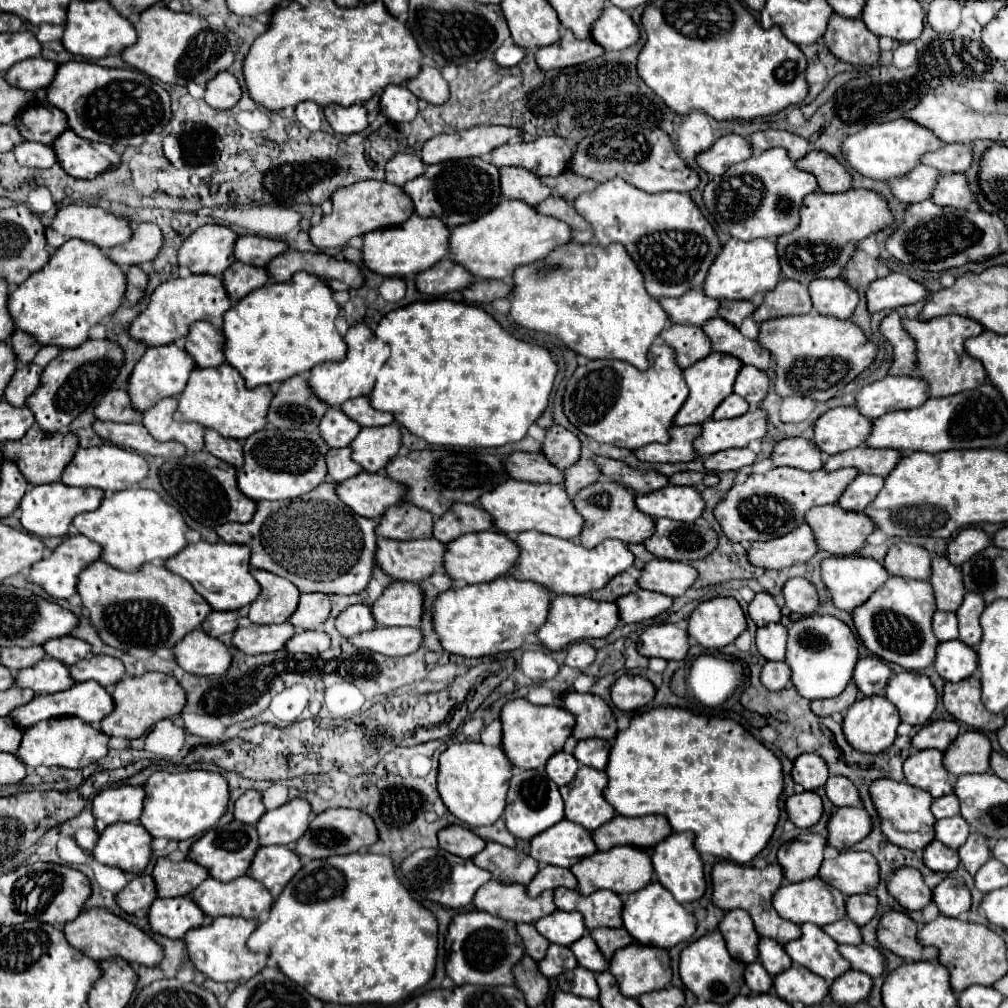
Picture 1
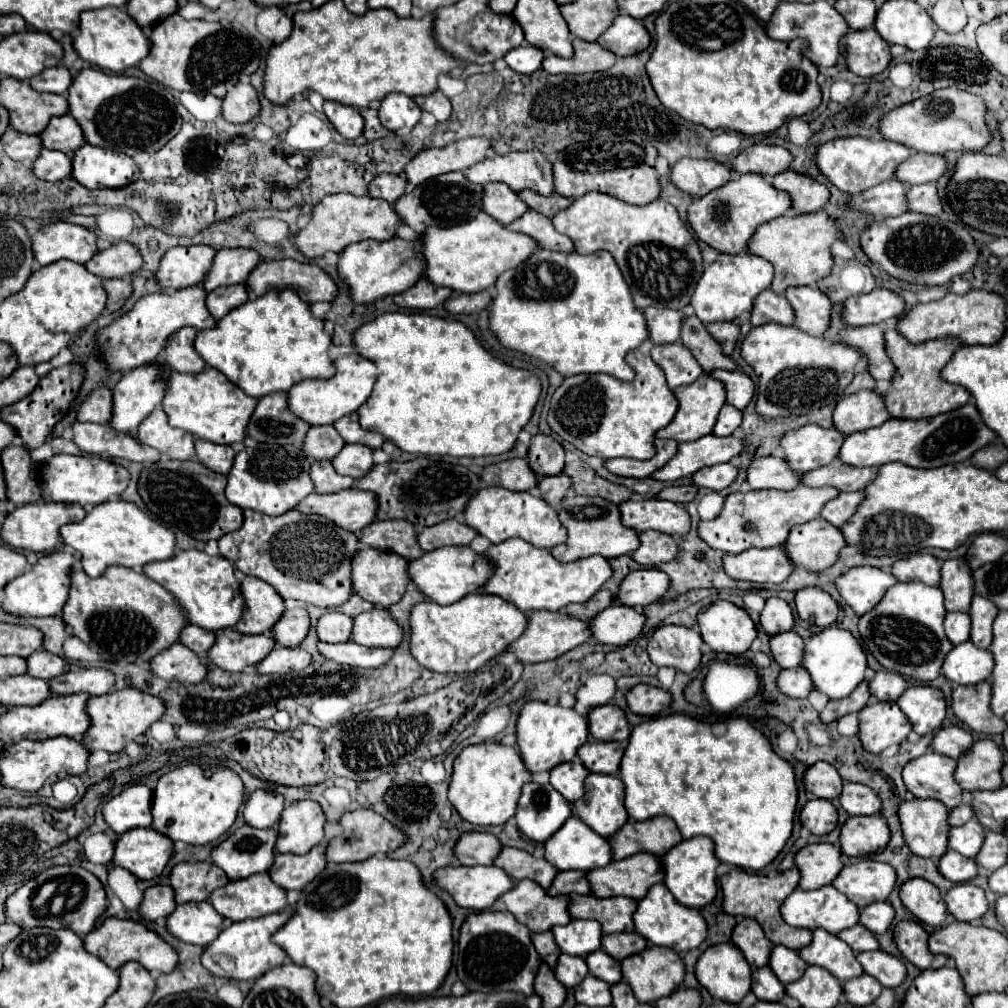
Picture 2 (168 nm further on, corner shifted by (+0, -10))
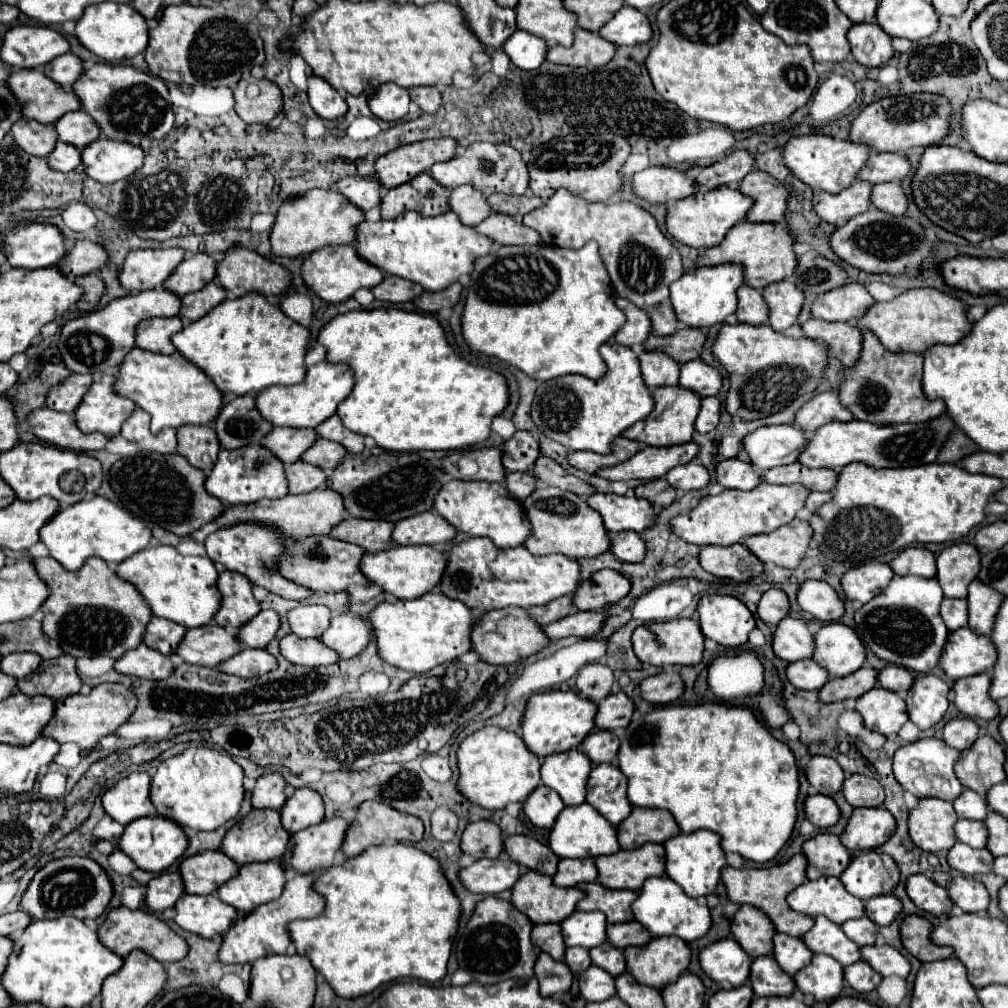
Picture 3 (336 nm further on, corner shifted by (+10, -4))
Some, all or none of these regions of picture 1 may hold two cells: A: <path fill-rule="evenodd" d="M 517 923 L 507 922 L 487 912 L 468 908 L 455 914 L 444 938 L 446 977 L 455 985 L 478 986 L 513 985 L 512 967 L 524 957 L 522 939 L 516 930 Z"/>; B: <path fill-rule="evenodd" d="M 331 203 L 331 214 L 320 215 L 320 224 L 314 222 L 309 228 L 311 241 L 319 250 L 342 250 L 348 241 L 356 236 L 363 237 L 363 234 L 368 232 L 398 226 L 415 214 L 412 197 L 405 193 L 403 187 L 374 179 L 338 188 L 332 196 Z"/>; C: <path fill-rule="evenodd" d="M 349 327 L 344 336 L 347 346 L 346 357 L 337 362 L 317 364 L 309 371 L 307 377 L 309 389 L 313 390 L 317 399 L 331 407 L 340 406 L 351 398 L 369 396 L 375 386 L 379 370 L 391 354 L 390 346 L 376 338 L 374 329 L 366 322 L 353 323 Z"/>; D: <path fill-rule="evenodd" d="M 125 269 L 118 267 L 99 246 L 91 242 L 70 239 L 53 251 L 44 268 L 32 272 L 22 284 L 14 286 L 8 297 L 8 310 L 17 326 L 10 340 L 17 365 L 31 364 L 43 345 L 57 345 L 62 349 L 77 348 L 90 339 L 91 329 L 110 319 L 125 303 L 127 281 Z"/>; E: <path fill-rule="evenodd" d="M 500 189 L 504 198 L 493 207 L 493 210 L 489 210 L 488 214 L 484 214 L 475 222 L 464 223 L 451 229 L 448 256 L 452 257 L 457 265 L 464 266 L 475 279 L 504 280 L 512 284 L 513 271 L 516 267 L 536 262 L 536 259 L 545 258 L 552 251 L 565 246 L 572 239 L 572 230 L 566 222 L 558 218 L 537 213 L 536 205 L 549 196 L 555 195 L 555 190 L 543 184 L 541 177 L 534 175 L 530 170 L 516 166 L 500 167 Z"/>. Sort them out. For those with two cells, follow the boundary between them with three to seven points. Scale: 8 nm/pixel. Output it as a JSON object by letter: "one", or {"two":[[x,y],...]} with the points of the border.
{"A":"one","B":"one","C":"one","D":{"two":[[17,329],[28,331],[42,345]]},"E":{"two":[[504,198],[523,200],[535,207]]}}

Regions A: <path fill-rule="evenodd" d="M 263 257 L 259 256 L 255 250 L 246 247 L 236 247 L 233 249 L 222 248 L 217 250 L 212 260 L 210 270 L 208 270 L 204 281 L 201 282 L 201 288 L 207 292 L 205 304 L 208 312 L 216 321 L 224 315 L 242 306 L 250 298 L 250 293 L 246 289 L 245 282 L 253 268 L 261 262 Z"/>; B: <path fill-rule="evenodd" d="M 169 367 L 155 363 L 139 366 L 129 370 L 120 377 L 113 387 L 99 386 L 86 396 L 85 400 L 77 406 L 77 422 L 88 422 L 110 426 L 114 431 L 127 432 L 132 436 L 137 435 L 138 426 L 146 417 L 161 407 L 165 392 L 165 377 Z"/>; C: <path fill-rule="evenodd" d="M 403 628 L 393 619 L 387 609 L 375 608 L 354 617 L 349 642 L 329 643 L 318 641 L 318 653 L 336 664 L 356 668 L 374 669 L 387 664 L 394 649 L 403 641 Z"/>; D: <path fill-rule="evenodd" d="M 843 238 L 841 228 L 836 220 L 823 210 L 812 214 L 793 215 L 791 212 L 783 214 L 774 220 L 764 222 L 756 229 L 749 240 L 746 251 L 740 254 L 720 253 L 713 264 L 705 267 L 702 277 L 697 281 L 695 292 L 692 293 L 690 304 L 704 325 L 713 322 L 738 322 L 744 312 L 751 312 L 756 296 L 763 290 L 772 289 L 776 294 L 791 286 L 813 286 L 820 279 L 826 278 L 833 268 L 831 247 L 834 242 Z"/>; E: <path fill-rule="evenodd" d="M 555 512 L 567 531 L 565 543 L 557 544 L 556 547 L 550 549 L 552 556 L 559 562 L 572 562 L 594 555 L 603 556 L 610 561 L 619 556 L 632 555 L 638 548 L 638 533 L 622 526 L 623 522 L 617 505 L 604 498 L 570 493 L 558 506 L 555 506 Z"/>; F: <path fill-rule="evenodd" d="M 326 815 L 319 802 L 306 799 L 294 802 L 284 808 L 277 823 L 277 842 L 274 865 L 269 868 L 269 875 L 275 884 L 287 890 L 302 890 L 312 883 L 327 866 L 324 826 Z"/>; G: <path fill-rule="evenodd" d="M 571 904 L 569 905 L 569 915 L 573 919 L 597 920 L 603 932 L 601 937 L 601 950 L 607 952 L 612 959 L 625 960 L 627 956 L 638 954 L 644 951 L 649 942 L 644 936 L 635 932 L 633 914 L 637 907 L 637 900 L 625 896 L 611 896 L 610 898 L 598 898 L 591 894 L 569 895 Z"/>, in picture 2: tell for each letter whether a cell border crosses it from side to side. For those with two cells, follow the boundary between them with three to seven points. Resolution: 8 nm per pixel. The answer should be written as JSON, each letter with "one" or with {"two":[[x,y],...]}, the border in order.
{"A":{"two":[[244,284],[236,283],[216,287],[207,293]]},"B":{"two":[[111,387],[111,418],[107,425]]},"C":{"two":[[350,641],[368,647],[391,647],[393,649]]},"D":{"two":[[746,251],[763,257],[771,264],[773,276],[770,288]]},"E":"one","F":{"two":[[324,841],[316,843],[301,854],[290,852],[275,853]]},"G":{"two":[[634,932],[620,931],[603,935]]}}

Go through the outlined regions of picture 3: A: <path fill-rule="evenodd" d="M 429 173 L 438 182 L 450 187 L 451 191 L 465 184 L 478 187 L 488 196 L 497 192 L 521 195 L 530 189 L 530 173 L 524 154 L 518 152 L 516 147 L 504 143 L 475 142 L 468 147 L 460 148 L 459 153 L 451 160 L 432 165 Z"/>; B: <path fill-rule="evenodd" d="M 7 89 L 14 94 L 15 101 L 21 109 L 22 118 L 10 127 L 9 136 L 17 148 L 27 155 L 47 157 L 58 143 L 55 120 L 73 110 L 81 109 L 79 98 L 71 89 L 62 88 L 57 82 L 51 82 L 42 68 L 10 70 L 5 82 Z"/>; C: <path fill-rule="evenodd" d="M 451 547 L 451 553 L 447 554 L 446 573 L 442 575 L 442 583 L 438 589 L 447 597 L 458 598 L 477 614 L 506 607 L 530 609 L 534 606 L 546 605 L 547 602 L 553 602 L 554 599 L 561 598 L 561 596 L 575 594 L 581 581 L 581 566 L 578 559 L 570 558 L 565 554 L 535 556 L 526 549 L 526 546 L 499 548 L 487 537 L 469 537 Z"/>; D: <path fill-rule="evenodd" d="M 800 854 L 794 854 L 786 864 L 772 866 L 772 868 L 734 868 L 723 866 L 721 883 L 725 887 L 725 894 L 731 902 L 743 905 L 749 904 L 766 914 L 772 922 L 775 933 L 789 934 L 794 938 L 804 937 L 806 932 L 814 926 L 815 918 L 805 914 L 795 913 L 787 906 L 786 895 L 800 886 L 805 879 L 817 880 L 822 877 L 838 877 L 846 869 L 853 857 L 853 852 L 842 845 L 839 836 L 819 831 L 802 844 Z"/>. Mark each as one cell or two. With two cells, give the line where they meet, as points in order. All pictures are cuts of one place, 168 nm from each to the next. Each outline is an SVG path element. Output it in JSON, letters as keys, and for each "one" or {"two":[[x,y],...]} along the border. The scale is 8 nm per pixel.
{"A":"one","B":{"two":[[22,117],[38,121],[53,124]]},"C":"one","D":{"two":[[800,853],[806,860],[806,878]]}}

